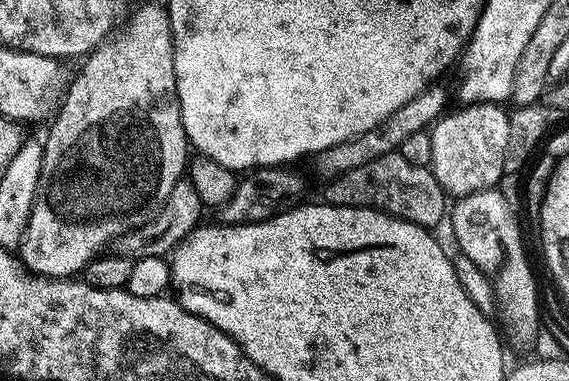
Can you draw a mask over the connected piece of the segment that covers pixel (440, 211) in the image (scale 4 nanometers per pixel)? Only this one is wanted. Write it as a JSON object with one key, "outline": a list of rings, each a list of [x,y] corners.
{"outline":[[[399,151],[390,155],[382,155],[382,159],[374,159],[371,163],[362,163],[362,167],[354,167],[354,171],[340,173],[331,178],[324,189],[323,200],[338,207],[354,207],[355,209],[376,209],[380,213],[388,213],[403,221],[432,231],[440,220],[445,220],[450,209],[450,201],[438,179],[429,167],[414,167],[414,163],[406,163]]]}

